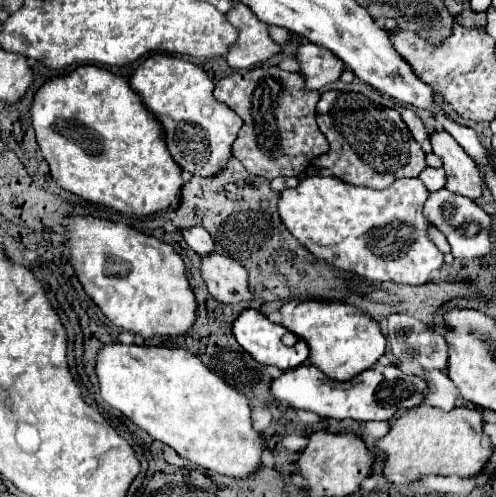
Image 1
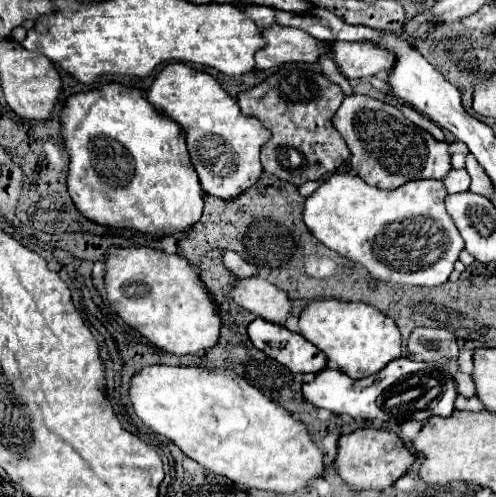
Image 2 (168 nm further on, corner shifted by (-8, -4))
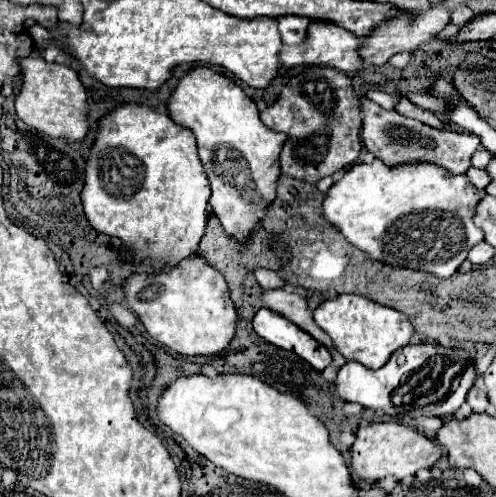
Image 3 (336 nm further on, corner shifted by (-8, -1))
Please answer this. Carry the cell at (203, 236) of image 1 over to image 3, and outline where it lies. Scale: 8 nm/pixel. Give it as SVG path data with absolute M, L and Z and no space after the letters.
M256 268L254 270L254 278L258 280L258 284L266 290L266 288L282 288L284 280L280 276L276 276L272 270L264 270L264 268Z

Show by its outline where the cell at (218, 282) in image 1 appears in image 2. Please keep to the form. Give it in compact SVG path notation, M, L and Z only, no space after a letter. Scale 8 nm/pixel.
M252 277L248 281L238 279L232 291L232 299L236 305L276 325L286 325L286 319L292 311L288 295L262 277Z

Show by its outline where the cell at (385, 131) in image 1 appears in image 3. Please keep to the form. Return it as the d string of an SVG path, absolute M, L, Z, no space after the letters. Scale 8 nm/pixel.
M360 98L362 110L362 144L364 148L394 168L398 164L428 162L448 168L452 174L464 174L470 168L470 156L480 148L480 140L474 134L460 134L448 130L430 128L418 120L406 118L396 110L384 110L368 98Z

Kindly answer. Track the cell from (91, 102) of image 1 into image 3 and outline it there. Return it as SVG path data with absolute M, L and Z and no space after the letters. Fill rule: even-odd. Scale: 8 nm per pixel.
M124 102L98 120L80 198L90 226L118 238L124 258L150 260L152 266L162 268L196 252L208 220L210 184L188 128L150 106ZM128 244L136 250L128 250Z

